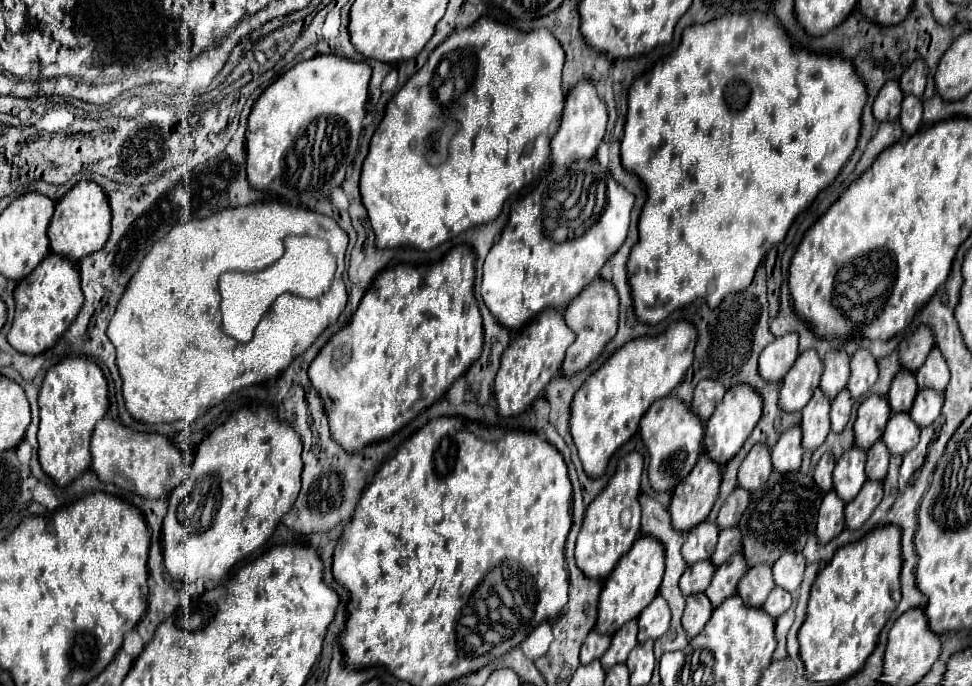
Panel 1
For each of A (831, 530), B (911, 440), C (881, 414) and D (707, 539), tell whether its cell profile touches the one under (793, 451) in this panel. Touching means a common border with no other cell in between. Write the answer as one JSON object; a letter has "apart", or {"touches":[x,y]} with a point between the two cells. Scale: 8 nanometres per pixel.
{"A":"apart","B":"apart","C":"apart","D":"apart"}

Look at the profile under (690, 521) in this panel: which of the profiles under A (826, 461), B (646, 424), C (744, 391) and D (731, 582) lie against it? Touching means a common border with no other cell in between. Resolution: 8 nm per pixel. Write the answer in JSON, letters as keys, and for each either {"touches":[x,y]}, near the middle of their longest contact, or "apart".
{"A":"apart","B":{"touches":[690,471]},"C":{"touches":[712,458]},"D":"apart"}

